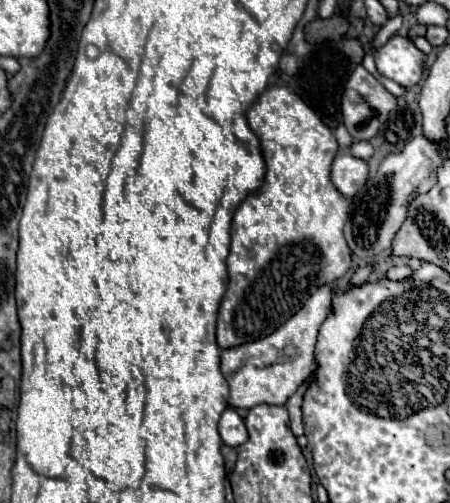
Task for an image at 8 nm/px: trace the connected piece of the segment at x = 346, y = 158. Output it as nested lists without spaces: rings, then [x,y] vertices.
[[[341,153],[335,157],[331,165],[331,183],[343,197],[353,197],[361,185],[367,181],[367,163],[349,155]]]

